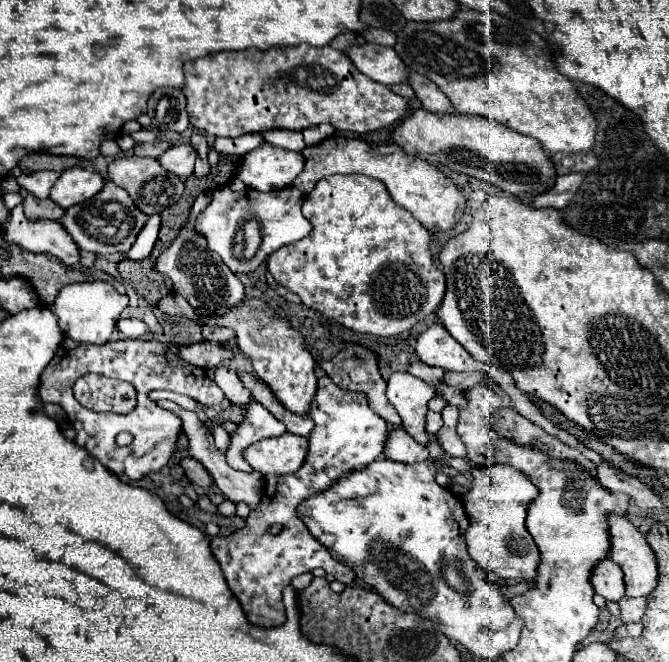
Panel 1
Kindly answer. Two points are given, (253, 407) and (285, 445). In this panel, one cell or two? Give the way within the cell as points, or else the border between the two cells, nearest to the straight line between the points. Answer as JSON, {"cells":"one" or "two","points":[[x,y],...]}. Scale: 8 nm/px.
{"cells":"two","points":[[253,471],[250,464],[244,460],[242,456],[243,451],[250,444],[258,440],[280,437],[287,433]]}

